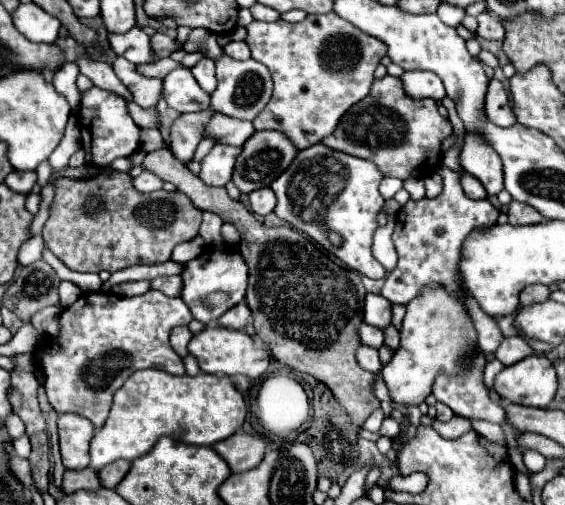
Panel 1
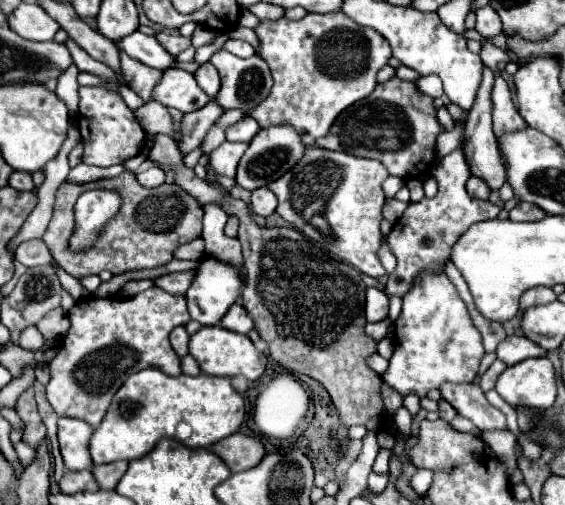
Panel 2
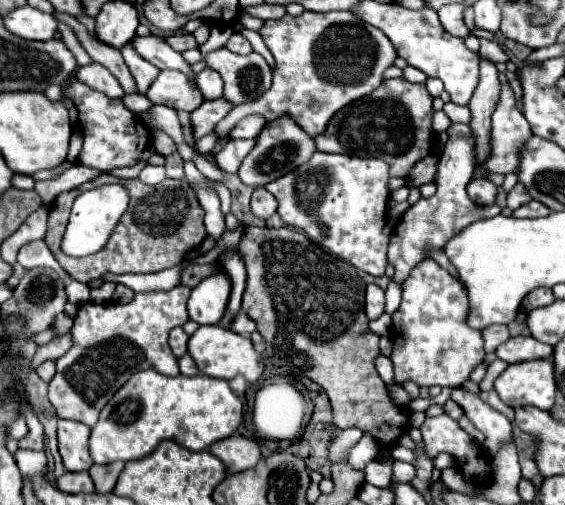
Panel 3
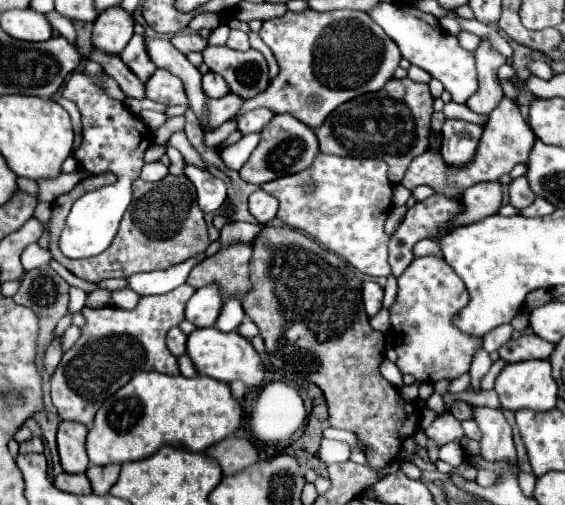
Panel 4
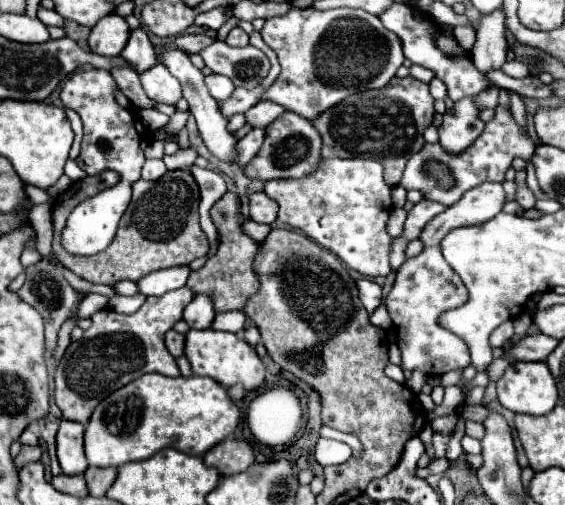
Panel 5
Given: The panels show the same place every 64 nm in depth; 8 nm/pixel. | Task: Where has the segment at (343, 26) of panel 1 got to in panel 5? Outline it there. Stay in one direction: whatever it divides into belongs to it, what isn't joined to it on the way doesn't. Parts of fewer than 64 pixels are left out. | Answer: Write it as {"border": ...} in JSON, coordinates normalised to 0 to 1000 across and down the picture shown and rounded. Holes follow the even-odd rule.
{"border":[[[517,16],[510,28],[496,36],[474,36],[467,55],[460,59],[467,83],[492,107],[499,143],[488,162],[464,186],[464,198],[478,198],[499,206],[506,218],[524,222],[545,238],[563,230],[566,222],[588,214],[602,198],[619,186],[680,174],[697,150],[701,139],[715,123],[715,103],[708,75],[697,63],[687,63],[673,36],[623,16],[591,16],[591,20],[559,20],[559,16]]]}

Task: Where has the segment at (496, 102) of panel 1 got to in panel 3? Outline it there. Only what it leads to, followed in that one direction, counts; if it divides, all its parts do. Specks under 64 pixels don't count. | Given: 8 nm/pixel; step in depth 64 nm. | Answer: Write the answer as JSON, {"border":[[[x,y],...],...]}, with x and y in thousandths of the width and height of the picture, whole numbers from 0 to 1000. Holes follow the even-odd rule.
{"border":[[[888,170],[881,210],[871,226],[871,309],[857,333],[842,333],[835,352],[860,352],[864,341],[903,345],[920,325],[920,285],[942,269],[938,246],[913,214],[913,194],[903,170]]]}

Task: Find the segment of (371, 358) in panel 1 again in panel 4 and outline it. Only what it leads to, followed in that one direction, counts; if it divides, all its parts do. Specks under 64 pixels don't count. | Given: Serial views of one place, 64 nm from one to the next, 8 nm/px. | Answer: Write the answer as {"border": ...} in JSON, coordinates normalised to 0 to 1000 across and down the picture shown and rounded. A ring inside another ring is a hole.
{"border":[[[680,713],[676,725],[673,725],[673,737],[676,737],[676,745],[680,745],[687,756],[701,760],[701,768],[712,768],[712,764],[715,764],[715,756],[712,756],[712,737],[701,729],[697,717]]]}

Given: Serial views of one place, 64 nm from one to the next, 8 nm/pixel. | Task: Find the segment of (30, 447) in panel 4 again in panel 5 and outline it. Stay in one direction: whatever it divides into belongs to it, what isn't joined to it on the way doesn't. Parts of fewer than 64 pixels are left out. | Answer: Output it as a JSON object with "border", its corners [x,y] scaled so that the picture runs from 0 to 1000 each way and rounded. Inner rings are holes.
{"border":[[[39,883],[39,891],[35,891],[35,899],[25,907],[25,919],[28,919],[28,927],[35,931],[42,919],[50,919],[53,911],[71,911],[71,887],[64,883],[64,887],[50,887],[50,883]]]}

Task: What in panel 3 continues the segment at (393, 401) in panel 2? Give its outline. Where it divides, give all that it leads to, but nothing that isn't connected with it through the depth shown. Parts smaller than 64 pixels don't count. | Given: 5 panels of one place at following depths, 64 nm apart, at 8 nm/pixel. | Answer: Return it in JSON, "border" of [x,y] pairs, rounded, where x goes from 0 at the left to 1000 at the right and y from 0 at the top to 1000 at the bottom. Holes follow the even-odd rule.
{"border":[[[687,762],[687,774],[690,776],[690,786],[701,800],[708,800],[708,804],[719,804],[719,800],[726,798],[726,786],[719,772],[706,762]]]}

